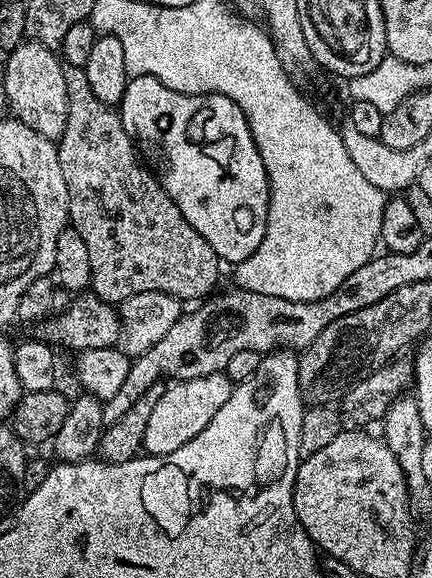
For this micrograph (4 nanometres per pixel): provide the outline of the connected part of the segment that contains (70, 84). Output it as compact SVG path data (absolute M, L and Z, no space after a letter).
M64 66L63 72L65 73L65 93L69 97L69 117L65 123L65 133L57 141L57 146L59 148L61 169L65 173L65 189L69 193L69 209L67 210L69 223L70 226L77 229L77 233L81 233L81 238L85 240L85 245L89 248L90 290L98 299L103 299L112 305L124 303L129 297L133 297L137 293L149 293L150 291L169 293L181 301L188 301L187 299L202 301L208 298L218 288L215 286L219 283L219 267L221 268L221 260L213 249L213 245L209 245L209 241L205 241L205 237L201 237L201 233L197 233L197 229L193 229L193 225L189 225L189 221L185 221L181 209L177 209L173 197L169 197L169 193L163 188L162 182L157 178L156 172L154 175L139 160L138 153L140 154L140 152L137 150L137 144L129 133L125 133L118 110L112 104L100 101L93 94L93 89L89 85L89 77L85 73L85 69L83 67Z

